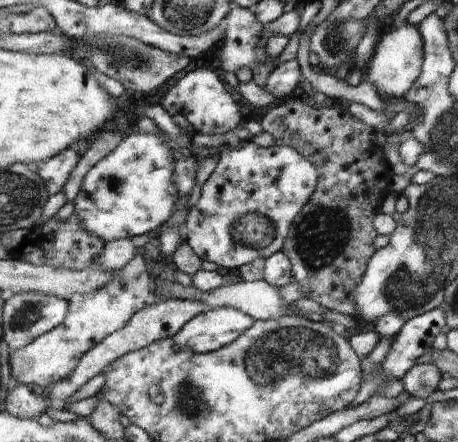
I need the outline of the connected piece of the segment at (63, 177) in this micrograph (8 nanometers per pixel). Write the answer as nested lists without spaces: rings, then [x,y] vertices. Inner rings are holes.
[[[72,146],[68,150],[62,151],[62,154],[54,156],[52,160],[36,166],[37,171],[42,174],[42,178],[48,184],[50,196],[64,191],[66,184],[72,178],[72,172],[78,168],[80,160],[81,156],[78,154],[78,149]]]

